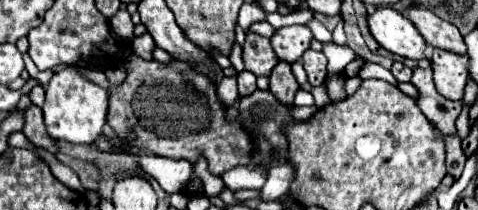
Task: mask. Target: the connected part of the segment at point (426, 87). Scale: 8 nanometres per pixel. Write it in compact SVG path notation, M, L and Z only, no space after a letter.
M416 67L414 75L412 75L412 83L418 87L420 97L418 97L418 105L422 109L422 113L436 123L436 127L444 133L444 135L452 135L456 133L454 121L460 115L462 109L462 101L450 101L444 95L436 93L434 81L432 81L432 69L422 69Z

